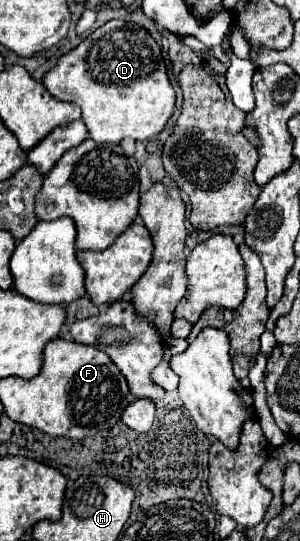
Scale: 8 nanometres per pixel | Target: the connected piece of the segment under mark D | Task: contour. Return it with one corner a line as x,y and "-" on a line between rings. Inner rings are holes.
110,19
106,25
98,27
94,33
90,33
76,49
62,55
52,71
44,75
44,87
60,101
74,101
82,109
82,121
86,123
90,131
90,139
98,143
120,143
126,137
132,137
136,141
148,141
154,135
158,135
168,119
174,113
176,105
176,91
168,79
166,63
162,55
156,55
150,41
154,37
132,21
122,19

